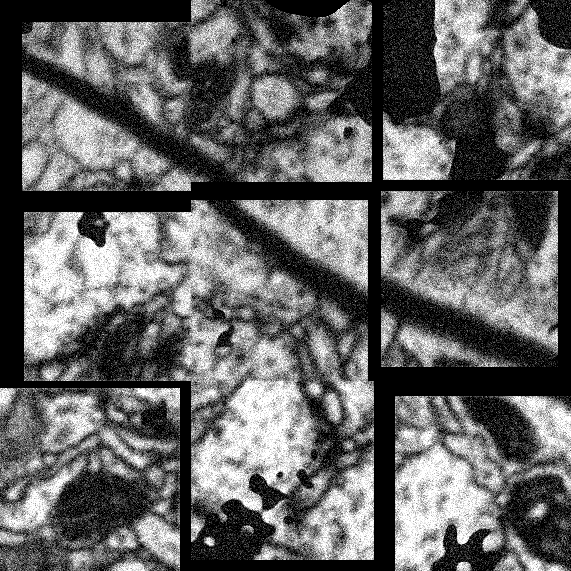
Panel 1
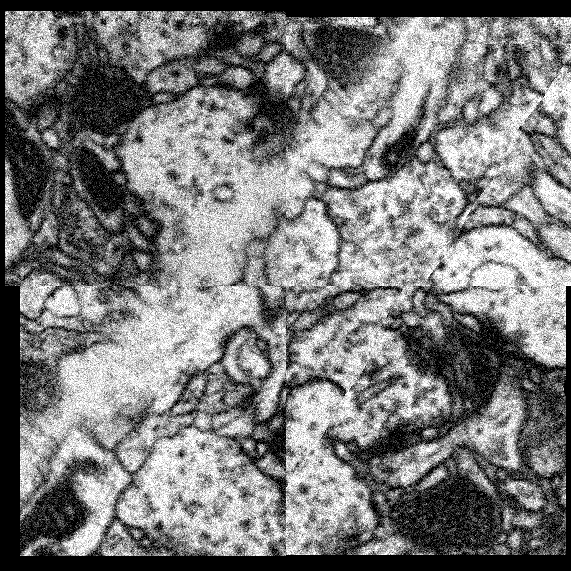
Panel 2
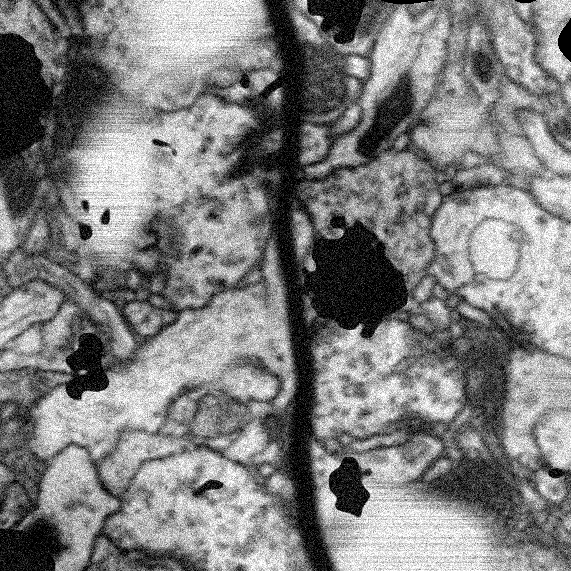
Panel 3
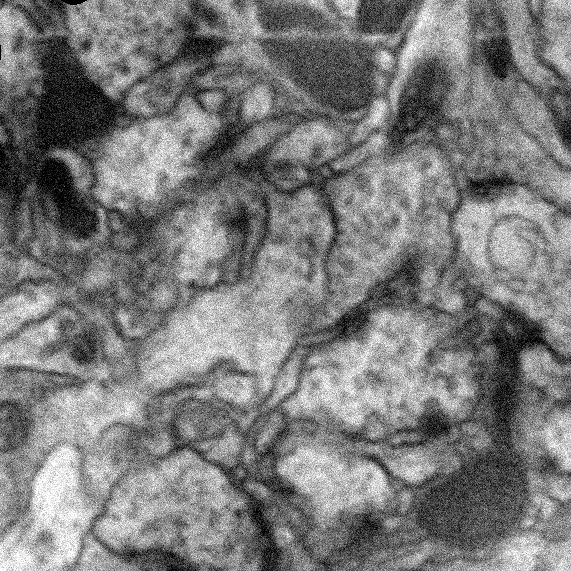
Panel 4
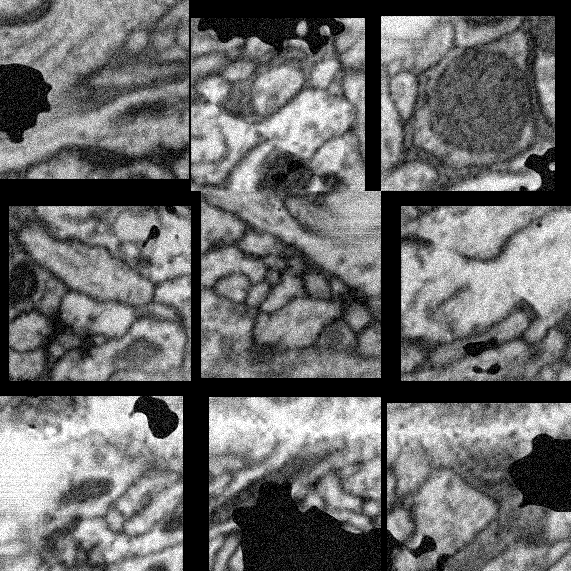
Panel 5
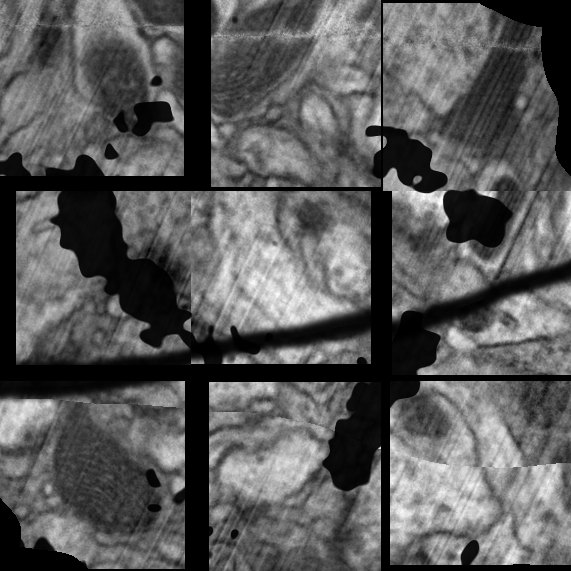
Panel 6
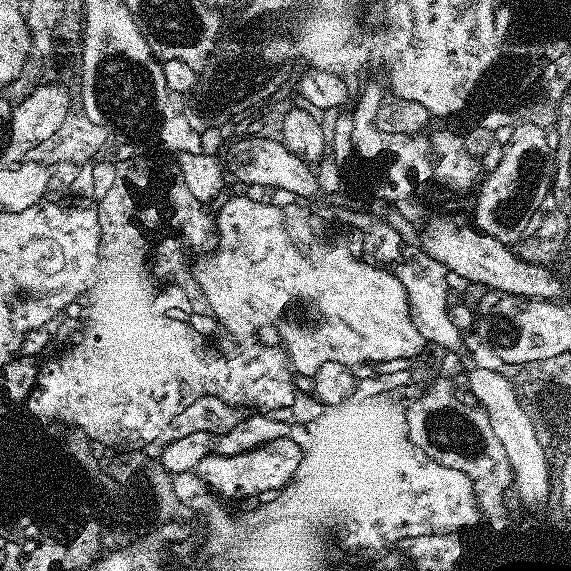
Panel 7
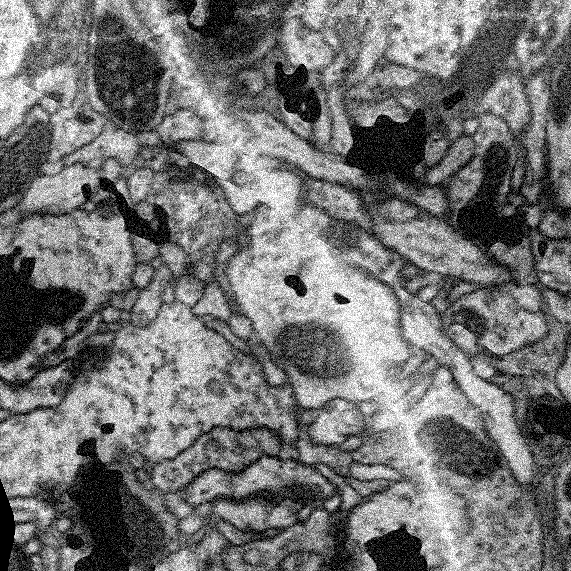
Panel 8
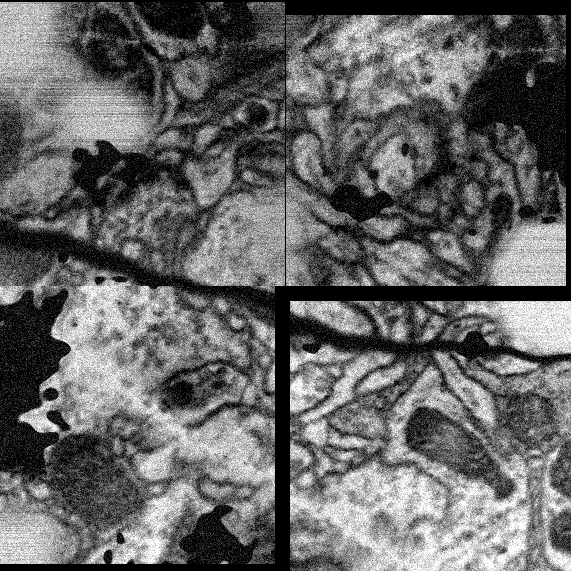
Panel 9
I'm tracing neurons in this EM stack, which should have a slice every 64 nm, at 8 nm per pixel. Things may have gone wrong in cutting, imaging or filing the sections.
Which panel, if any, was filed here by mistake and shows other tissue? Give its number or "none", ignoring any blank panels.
5

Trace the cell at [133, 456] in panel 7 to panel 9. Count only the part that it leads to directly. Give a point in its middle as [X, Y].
[196, 395]

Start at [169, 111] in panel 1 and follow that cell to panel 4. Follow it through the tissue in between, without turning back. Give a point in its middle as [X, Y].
[383, 58]

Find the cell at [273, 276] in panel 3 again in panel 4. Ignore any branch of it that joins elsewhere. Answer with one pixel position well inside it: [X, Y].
[253, 233]

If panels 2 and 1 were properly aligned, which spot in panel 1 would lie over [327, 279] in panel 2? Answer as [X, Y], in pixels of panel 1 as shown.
[257, 257]

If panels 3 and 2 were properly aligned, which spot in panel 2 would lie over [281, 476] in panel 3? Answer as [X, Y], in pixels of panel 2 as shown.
[276, 457]

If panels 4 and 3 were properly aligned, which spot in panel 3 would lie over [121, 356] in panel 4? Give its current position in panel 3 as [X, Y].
[131, 355]

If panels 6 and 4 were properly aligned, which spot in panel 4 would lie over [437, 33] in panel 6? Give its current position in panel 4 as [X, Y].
[117, 24]

